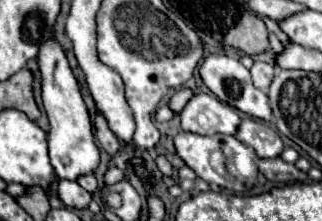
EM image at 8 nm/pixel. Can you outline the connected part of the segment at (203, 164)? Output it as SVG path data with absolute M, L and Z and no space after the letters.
M179 132L173 138L177 156L205 182L215 184L219 188L229 188L229 190L239 190L241 184L233 184L219 176L211 166L209 166L209 154L217 148L223 152L231 152L235 158L239 158L239 152L249 152L241 142L237 142L233 136L225 134L215 134L215 136L201 136L193 132Z

